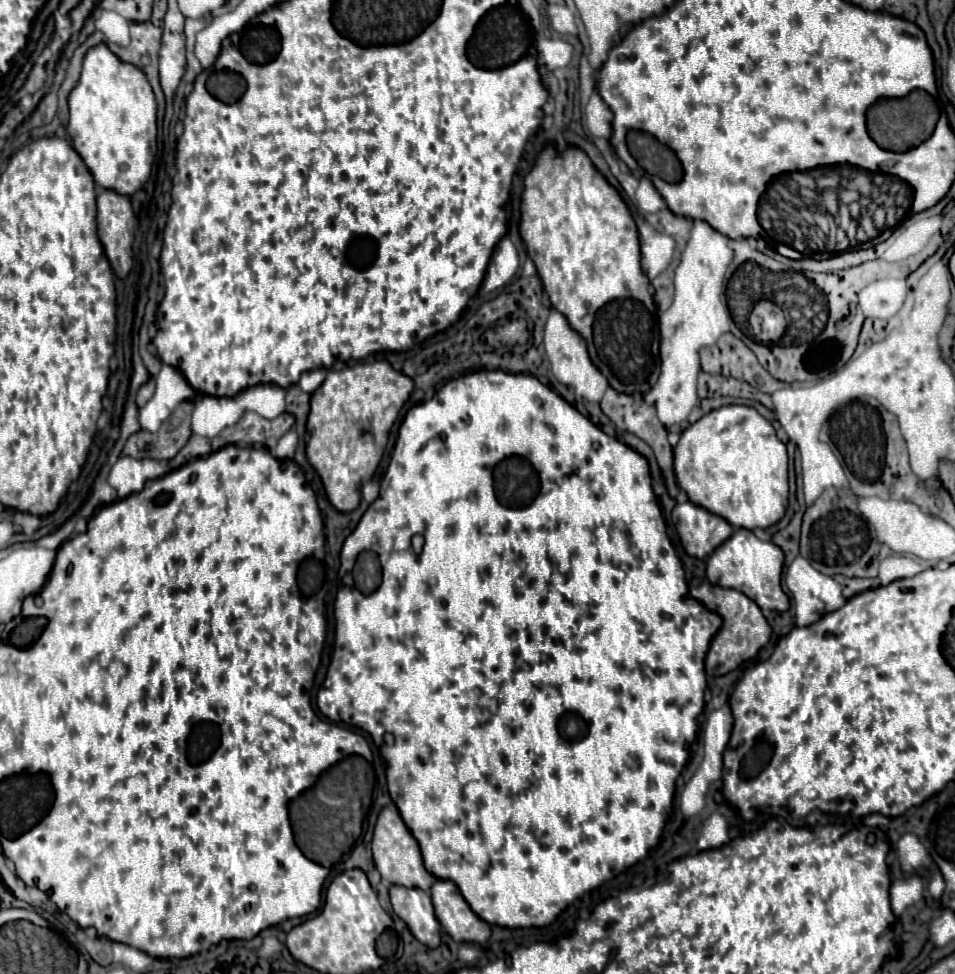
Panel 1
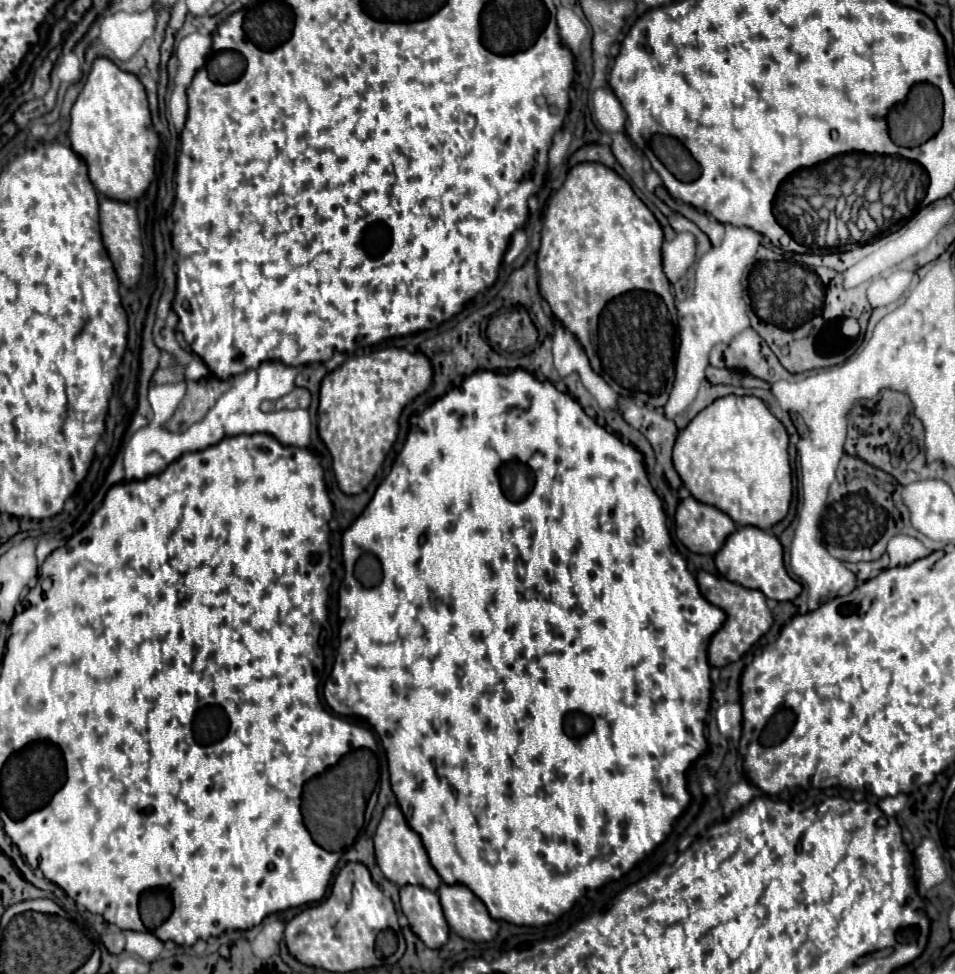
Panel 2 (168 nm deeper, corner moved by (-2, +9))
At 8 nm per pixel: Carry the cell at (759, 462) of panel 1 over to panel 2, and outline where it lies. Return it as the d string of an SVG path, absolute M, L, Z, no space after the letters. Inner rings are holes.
M726 395L702 409L676 439L674 467L698 501L728 513L738 525L770 529L788 513L792 499L788 433L758 397Z

